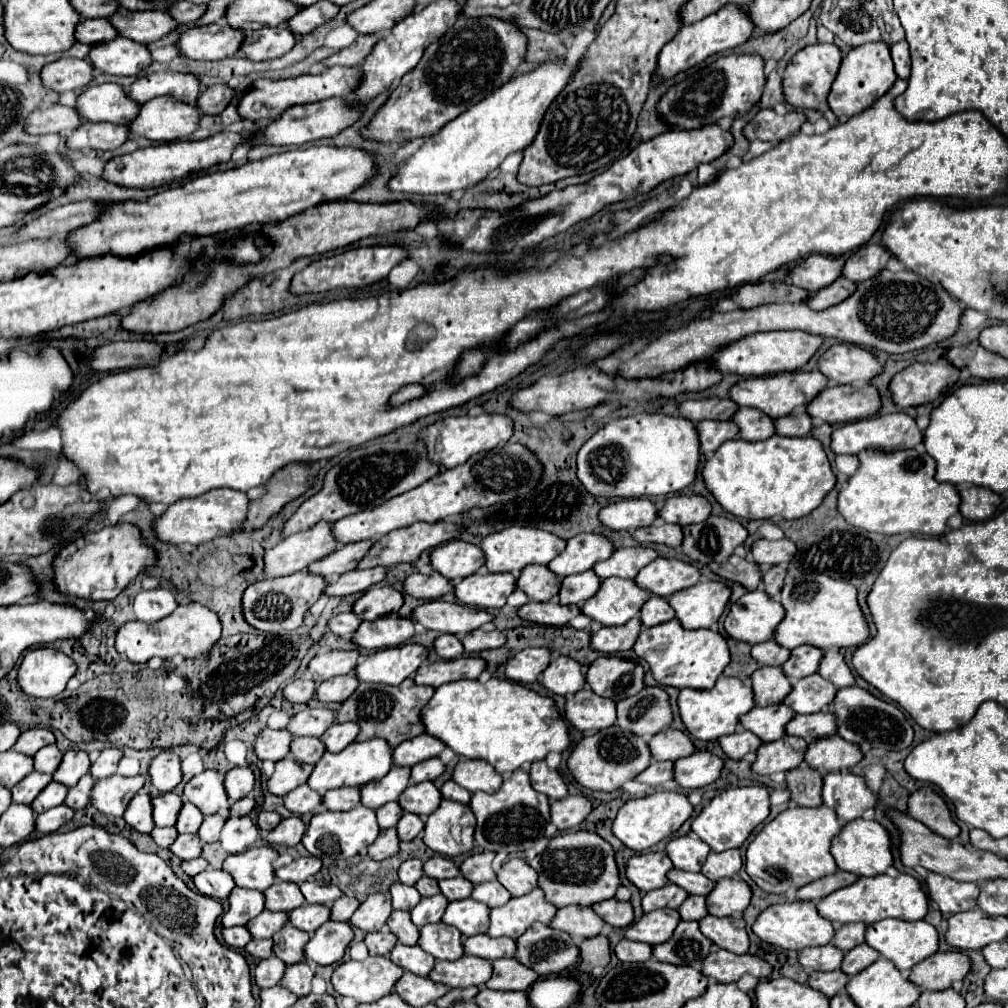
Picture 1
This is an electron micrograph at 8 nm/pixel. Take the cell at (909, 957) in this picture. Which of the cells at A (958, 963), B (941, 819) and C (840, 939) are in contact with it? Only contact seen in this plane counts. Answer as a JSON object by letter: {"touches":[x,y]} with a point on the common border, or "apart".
{"A":{"touches":[921,961]},"B":"apart","C":{"touches":[865,933]}}

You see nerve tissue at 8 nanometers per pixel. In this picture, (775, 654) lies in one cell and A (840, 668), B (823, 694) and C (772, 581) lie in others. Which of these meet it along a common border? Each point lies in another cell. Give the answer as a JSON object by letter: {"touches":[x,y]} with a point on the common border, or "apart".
{"A":"apart","B":"apart","C":"apart"}

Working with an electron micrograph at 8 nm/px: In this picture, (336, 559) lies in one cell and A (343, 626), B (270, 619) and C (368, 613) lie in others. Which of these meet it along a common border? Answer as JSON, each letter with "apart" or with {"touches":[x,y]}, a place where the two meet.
{"A":"apart","B":{"touches":[318,574]},"C":"apart"}

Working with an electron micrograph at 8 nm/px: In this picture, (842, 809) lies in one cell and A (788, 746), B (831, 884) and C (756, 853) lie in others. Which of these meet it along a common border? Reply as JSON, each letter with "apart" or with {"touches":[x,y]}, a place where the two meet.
{"A":"apart","B":"apart","C":{"touches":[834,811]}}

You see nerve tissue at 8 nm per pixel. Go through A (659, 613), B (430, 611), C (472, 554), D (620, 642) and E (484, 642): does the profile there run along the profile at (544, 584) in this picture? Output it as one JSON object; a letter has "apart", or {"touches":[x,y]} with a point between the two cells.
{"A":"apart","B":"apart","C":"apart","D":"apart","E":"apart"}

